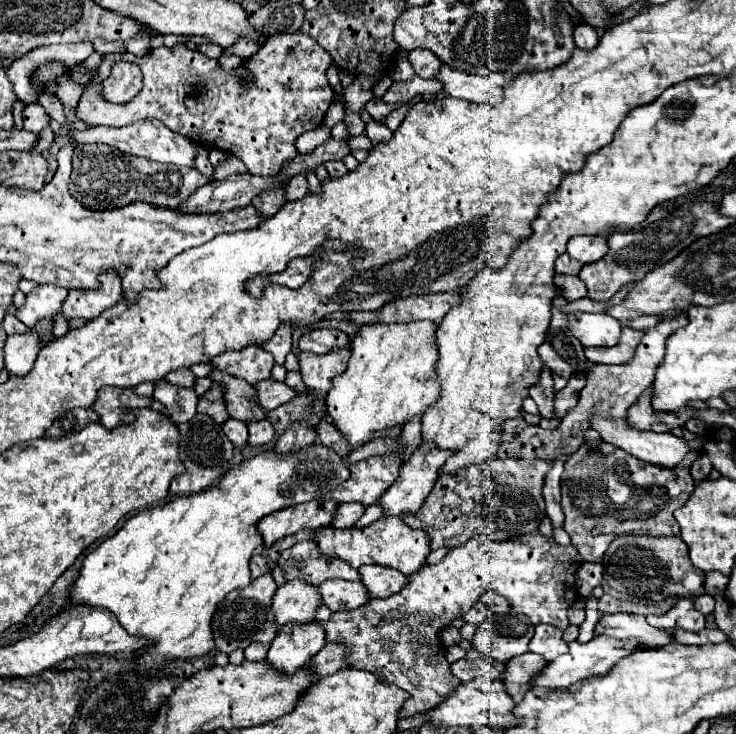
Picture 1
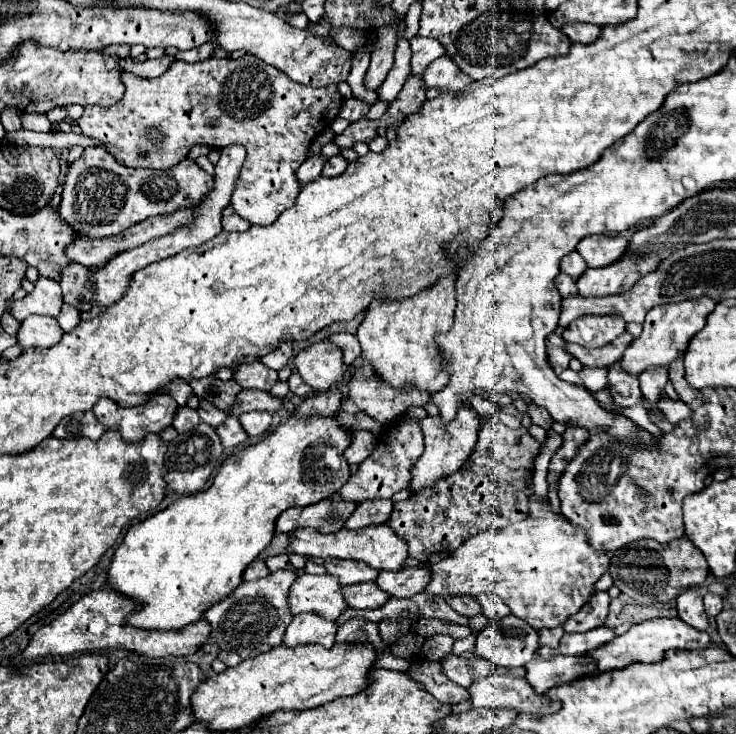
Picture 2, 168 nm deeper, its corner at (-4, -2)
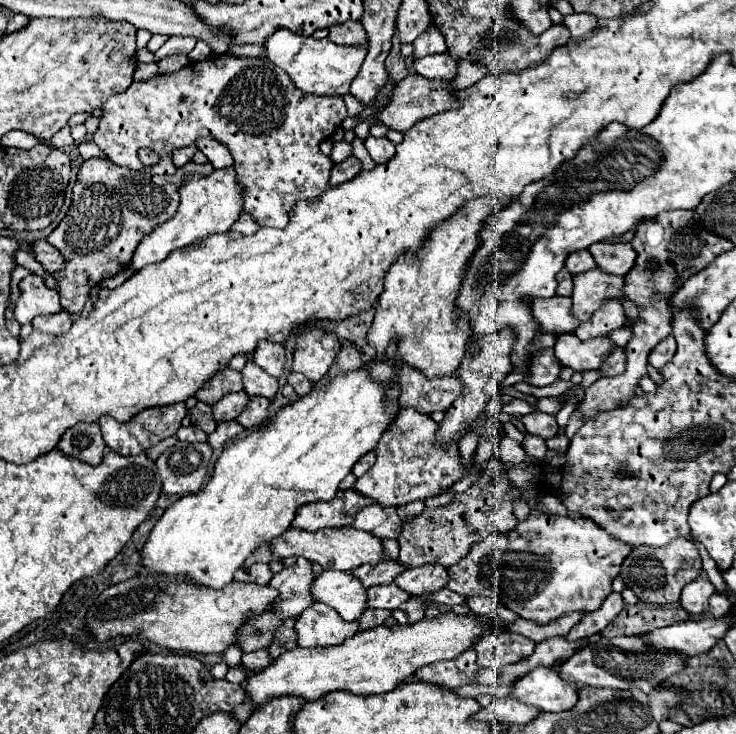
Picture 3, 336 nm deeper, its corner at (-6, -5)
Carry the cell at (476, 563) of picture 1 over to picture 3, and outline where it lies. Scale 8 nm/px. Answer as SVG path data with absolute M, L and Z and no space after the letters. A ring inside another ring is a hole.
M548 492L514 530L490 534L474 544L458 564L450 566L446 588L466 598L494 596L520 618L548 624L572 612L598 610L612 592L612 580L630 552L630 544L612 540L596 522L570 512Z

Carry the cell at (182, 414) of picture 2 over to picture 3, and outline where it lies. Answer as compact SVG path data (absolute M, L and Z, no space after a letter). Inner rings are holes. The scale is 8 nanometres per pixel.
M194 424L182 426L176 436L178 436L178 440L182 440L182 442L200 442L200 440L206 440L206 434L204 434L200 428L196 428Z

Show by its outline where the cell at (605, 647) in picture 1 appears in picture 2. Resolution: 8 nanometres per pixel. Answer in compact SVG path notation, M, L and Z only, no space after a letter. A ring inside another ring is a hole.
M674 617L674 619L652 619L652 621L632 625L624 635L614 637L610 643L590 651L588 657L596 663L596 673L604 673L610 669L622 669L634 661L642 661L642 663L660 661L662 655L670 649L692 651L692 649L700 649L700 647L708 647L708 645L710 645L710 637L706 631L698 631L698 629L686 625L684 621L680 621L678 617Z

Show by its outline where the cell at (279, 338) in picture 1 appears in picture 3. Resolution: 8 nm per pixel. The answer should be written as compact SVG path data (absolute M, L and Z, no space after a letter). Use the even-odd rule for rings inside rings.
M260 342L254 358L252 358L262 370L266 370L272 376L280 376L284 370L284 362L286 362L286 352L282 344L272 344L272 342Z

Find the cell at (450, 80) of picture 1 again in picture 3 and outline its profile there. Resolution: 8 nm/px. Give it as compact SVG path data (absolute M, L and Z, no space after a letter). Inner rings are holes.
M446 52L436 56L424 56L414 60L414 70L430 80L454 80L458 72L458 62L452 60Z

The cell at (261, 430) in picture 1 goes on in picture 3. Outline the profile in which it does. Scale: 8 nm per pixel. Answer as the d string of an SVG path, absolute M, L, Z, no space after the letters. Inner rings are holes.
M252 398L248 408L236 418L244 428L258 428L268 420L268 410L270 410L270 400L268 398Z

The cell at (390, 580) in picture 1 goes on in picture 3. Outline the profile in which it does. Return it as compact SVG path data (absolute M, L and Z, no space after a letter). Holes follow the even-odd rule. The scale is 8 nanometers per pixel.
M426 564L418 568L406 568L400 576L396 576L394 584L408 592L410 596L424 596L434 594L440 588L444 588L448 582L448 574L444 566L438 564Z

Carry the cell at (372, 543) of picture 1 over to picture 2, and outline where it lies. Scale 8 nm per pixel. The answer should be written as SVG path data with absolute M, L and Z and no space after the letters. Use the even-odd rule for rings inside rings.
M388 525L362 527L362 529L346 529L344 527L344 529L330 533L330 535L324 535L316 529L310 529L310 527L294 529L294 533L290 537L288 551L298 553L298 555L310 555L314 559L358 559L378 571L402 569L404 561L408 557L406 541L398 539L398 535L394 535Z

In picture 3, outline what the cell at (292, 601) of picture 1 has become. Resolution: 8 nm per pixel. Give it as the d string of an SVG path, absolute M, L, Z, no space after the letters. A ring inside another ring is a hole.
M324 570L314 578L310 594L316 602L324 602L334 608L346 622L354 622L366 610L364 588L348 572Z

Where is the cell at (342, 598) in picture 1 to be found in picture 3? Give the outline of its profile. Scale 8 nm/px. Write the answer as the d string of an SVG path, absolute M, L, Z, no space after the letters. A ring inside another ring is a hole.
M396 584L388 586L370 586L366 590L366 606L368 608L386 608L386 610L396 610L400 604L408 600L408 592L400 590Z

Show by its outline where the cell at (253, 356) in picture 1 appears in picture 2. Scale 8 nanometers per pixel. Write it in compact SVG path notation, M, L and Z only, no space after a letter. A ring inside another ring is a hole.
M244 361L236 367L234 381L238 381L244 389L260 389L260 391L270 391L272 385L278 381L278 373L262 365L260 361Z

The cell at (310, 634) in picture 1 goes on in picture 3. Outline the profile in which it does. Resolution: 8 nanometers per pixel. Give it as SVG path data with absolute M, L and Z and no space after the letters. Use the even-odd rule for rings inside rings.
M314 602L296 620L298 646L338 646L358 630L356 622L344 622L326 604Z

